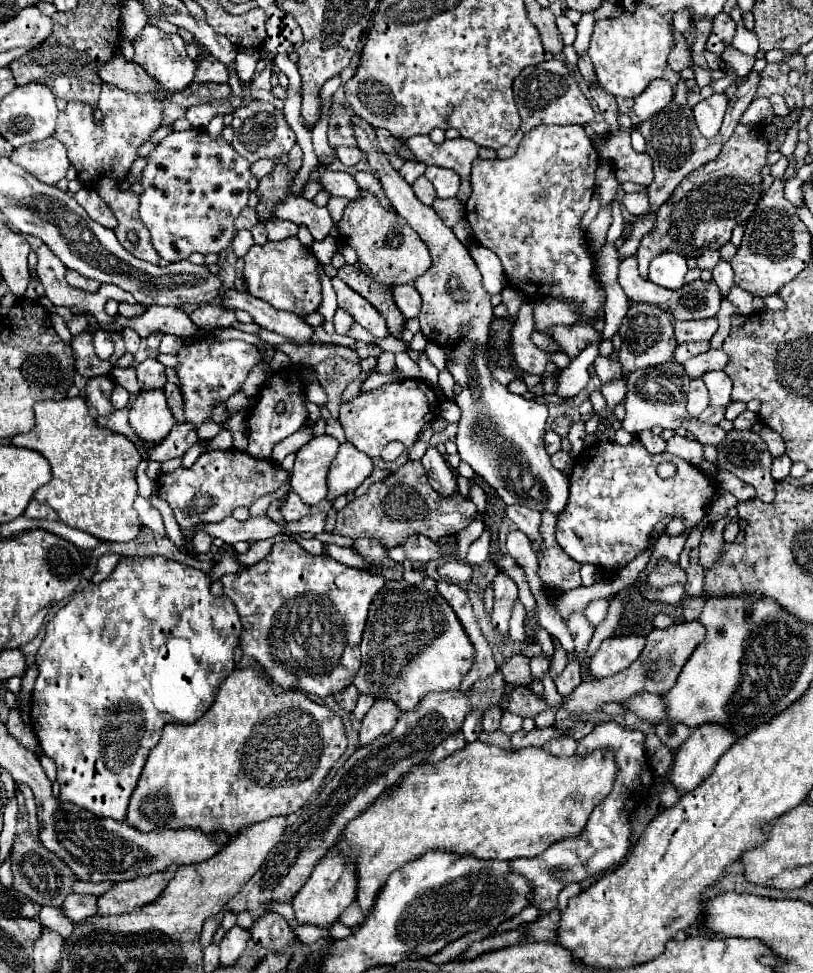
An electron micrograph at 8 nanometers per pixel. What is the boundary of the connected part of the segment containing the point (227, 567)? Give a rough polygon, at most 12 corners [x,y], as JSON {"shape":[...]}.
{"shape":[[223,553],[209,573],[212,582],[246,568],[233,554]]}

